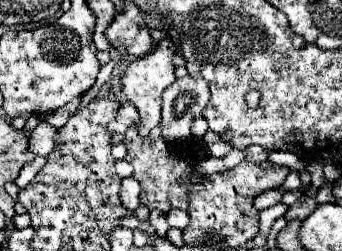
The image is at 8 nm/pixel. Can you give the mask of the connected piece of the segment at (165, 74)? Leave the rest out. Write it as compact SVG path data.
M161 39L151 53L135 59L129 63L129 67L125 69L123 77L121 77L121 83L123 83L123 93L127 95L127 99L135 105L135 109L139 111L139 117L141 117L141 123L139 123L139 133L145 137L149 135L149 131L153 127L159 125L161 121L161 93L175 81L175 67L171 63L173 55L175 55L177 47L173 45L173 41L169 39Z

